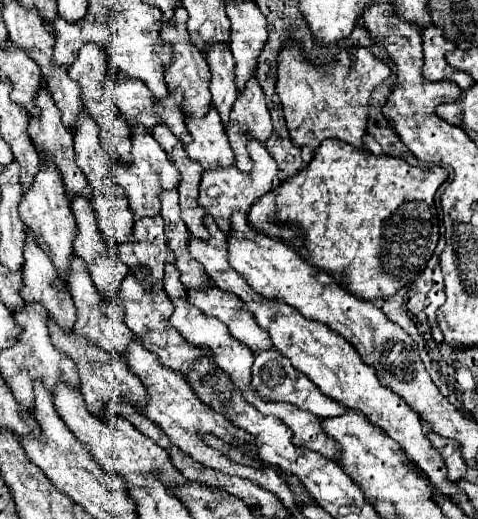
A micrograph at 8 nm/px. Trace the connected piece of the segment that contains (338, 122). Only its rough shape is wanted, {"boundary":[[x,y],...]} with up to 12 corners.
{"boundary":[[285,45],[277,95],[293,145],[365,149],[371,93],[369,49],[317,69]]}

